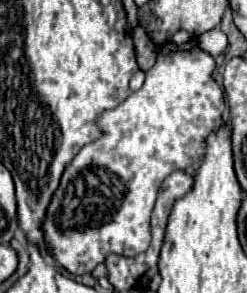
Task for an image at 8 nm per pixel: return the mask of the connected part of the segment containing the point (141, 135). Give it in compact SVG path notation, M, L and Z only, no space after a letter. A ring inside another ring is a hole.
M172 42L160 46L158 50L158 58L156 58L156 64L146 72L146 80L144 80L144 86L136 92L132 92L120 106L112 108L112 110L106 110L98 116L96 124L100 128L100 138L96 138L94 142L86 144L76 156L74 160L66 166L64 174L62 174L62 180L60 180L60 186L56 188L56 192L52 194L52 200L46 208L46 214L44 214L44 220L40 224L40 230L44 234L44 244L46 248L50 250L52 258L62 266L66 268L70 274L86 274L86 272L92 272L100 262L104 262L104 258L108 254L122 254L122 256L138 256L142 254L148 246L150 246L150 214L152 214L152 208L154 208L154 200L156 200L156 194L158 194L158 188L162 184L162 180L176 172L176 170L184 170L188 168L190 164L194 164L196 160L200 160L204 156L204 140L210 132L214 132L220 124L222 124L222 112L224 112L224 92L220 90L220 86L216 84L216 80L212 78L212 70L214 70L214 58L206 52L202 52L198 48L198 44L190 42L190 44L184 44L184 46L174 46ZM104 224L110 224L110 230L98 230L102 228Z

